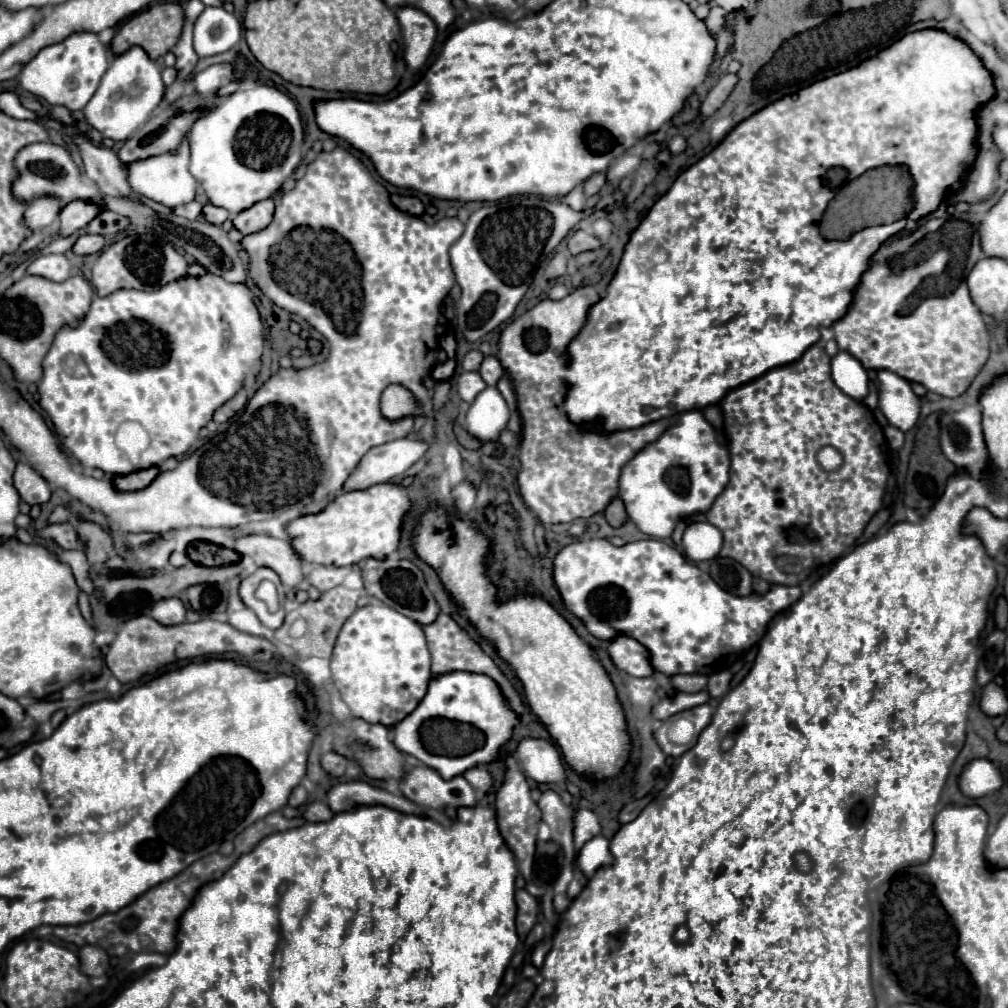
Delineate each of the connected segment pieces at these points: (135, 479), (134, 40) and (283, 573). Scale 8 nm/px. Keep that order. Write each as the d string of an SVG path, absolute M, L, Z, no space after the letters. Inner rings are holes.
M152 466L152 468L146 468L146 470L138 470L138 472L130 472L126 476L116 476L114 478L114 484L118 490L142 490L146 488L156 476L158 476L158 466Z
M166 2L166 4L156 4L150 10L144 10L136 16L132 16L128 22L124 22L116 34L116 38L112 40L112 50L116 54L130 50L130 46L142 46L148 56L152 60L164 56L180 38L182 34L182 26L184 26L184 10L178 2Z
M252 534L236 540L236 550L242 554L250 554L256 566L266 566L274 570L280 576L282 584L290 588L298 588L306 580L304 560L290 542L282 542L264 534Z

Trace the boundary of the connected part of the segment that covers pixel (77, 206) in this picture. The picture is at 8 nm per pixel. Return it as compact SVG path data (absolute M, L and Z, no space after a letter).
M74 200L66 204L60 212L60 236L70 236L78 230L82 230L90 220L94 220L104 208L94 202L86 200Z

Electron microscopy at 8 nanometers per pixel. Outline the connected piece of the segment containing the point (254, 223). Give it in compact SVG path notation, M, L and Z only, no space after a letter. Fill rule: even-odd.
M272 198L260 200L254 206L250 206L248 210L240 212L234 218L234 226L242 232L242 234L250 234L250 232L258 232L262 228L266 228L272 222L274 216L274 202Z

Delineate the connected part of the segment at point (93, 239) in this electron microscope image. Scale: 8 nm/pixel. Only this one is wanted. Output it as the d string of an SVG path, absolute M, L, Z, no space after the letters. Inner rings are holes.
M82 234L78 238L78 242L74 244L74 252L78 256L88 256L88 254L96 254L100 252L104 246L104 238L102 236L92 236L92 234Z

